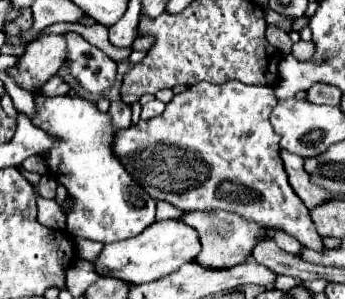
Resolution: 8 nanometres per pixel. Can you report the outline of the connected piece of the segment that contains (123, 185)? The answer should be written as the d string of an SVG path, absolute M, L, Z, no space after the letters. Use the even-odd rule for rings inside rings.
M39 88L33 90L33 102L35 114L31 116L31 122L57 140L43 154L43 160L49 176L53 176L57 184L63 184L73 200L73 210L67 214L67 230L75 238L111 244L133 238L155 222L155 200L131 178L131 174L113 154L113 138L117 128L113 128L107 112L101 112L95 102L89 102L81 96L65 94L45 98L41 96ZM131 196L139 196L143 204L135 206Z

